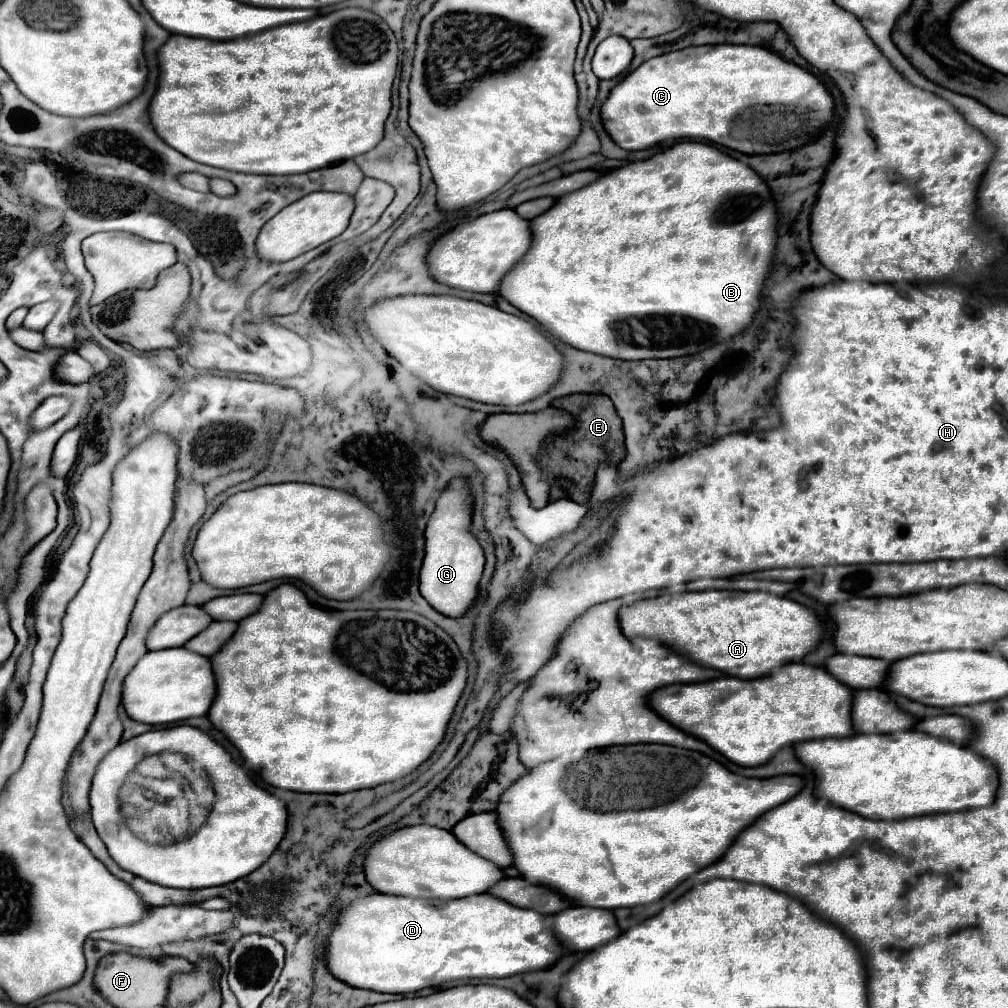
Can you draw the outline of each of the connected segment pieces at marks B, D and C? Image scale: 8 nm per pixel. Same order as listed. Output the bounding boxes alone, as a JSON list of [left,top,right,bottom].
[[498,141,776,361],[324,893,568,993],[600,45,832,155]]

